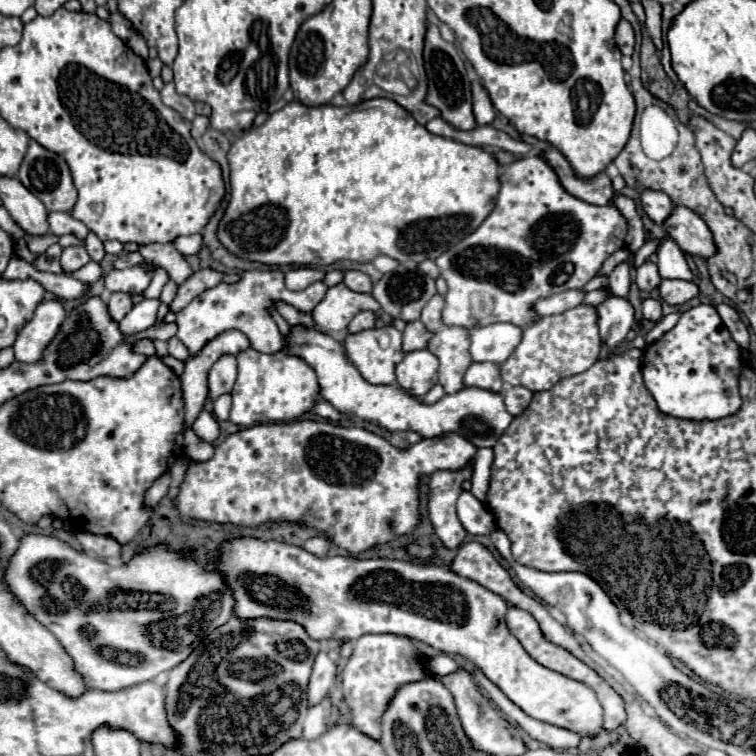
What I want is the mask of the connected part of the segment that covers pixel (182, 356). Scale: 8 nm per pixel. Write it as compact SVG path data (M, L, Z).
M178 338L168 340L168 352L170 352L170 356L174 356L174 358L178 358L178 360L186 360L186 358L190 356L188 348L186 348Z

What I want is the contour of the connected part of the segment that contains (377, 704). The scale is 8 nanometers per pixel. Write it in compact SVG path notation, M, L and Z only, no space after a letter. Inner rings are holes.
M364 634L356 640L354 652L348 658L348 664L342 672L342 686L344 686L344 700L350 706L352 714L352 726L358 728L362 734L370 736L372 740L382 738L382 726L380 718L386 712L390 700L394 694L410 684L424 680L428 676L428 670L424 668L426 656L422 656L414 640L408 636L396 636L396 634Z

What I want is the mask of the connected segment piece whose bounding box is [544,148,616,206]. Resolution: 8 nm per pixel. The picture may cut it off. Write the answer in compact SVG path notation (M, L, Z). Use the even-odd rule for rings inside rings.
M556 148L546 150L546 160L550 162L550 166L556 170L562 186L576 198L590 202L590 204L598 204L598 206L606 206L612 202L612 198L616 196L614 188L612 188L612 180L606 172L600 172L592 178L578 178L570 166L570 162L564 158L564 154L560 154Z

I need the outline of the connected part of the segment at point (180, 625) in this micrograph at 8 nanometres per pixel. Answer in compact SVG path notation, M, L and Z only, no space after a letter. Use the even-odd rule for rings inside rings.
M30 532L20 538L20 546L6 566L4 582L10 594L46 626L74 658L76 670L86 678L86 686L106 692L152 680L160 672L178 666L206 634L222 626L234 614L234 598L230 590L226 590L222 576L218 572L204 574L196 562L182 558L182 554L168 552L166 546L136 554L126 566L114 568L98 558L76 552L68 542ZM156 622L158 632L148 632L148 626Z

